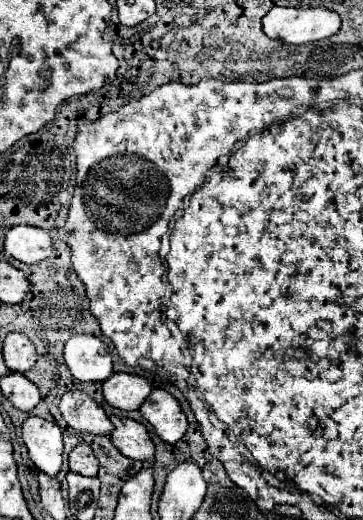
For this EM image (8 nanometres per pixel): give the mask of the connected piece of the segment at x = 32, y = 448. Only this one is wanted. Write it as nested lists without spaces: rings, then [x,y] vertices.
[[[29,416],[23,422],[23,442],[37,470],[45,472],[47,476],[57,476],[63,454],[61,428],[55,422]]]

